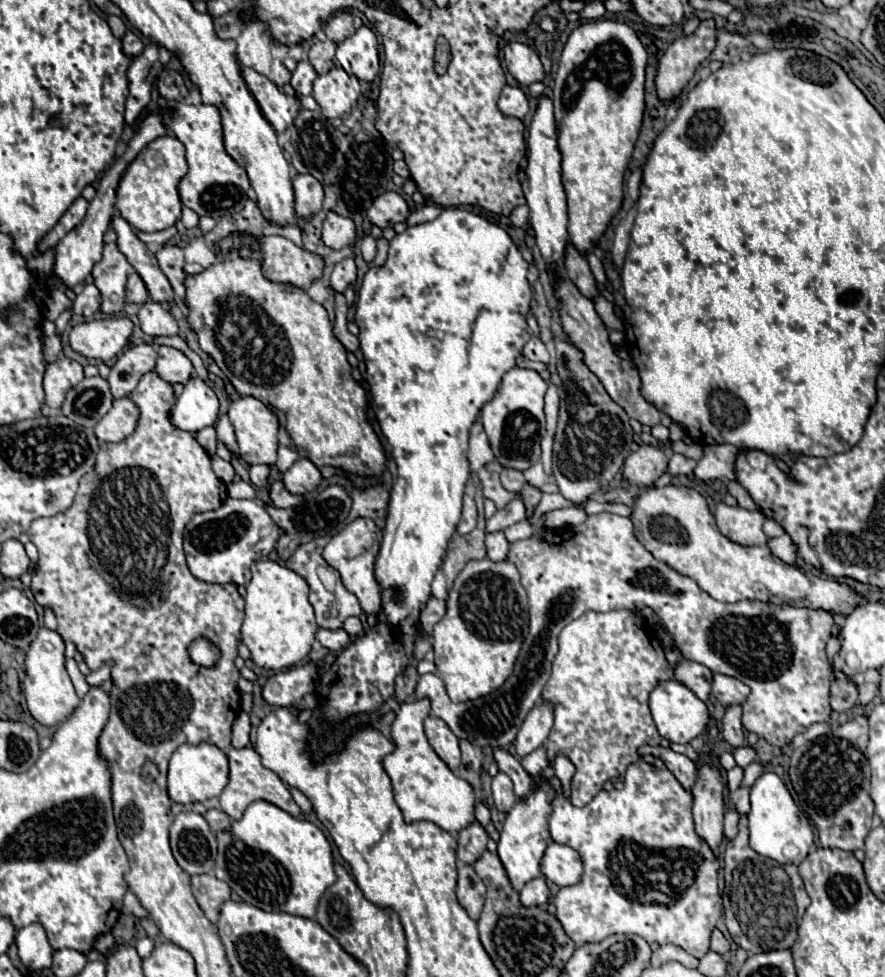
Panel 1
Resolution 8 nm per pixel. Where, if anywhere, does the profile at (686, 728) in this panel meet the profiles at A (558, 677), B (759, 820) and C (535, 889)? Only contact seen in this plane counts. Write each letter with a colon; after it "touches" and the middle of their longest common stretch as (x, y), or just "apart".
A: touches (649, 707)
B: apart
C: apart

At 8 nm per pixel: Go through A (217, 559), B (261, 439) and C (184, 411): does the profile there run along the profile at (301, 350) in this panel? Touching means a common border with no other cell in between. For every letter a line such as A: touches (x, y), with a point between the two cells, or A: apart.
A: apart
B: touches (269, 408)
C: apart

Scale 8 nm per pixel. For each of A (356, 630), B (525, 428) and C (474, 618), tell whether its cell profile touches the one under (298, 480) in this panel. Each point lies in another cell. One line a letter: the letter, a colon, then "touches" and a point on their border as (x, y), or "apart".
A: apart
B: apart
C: apart

